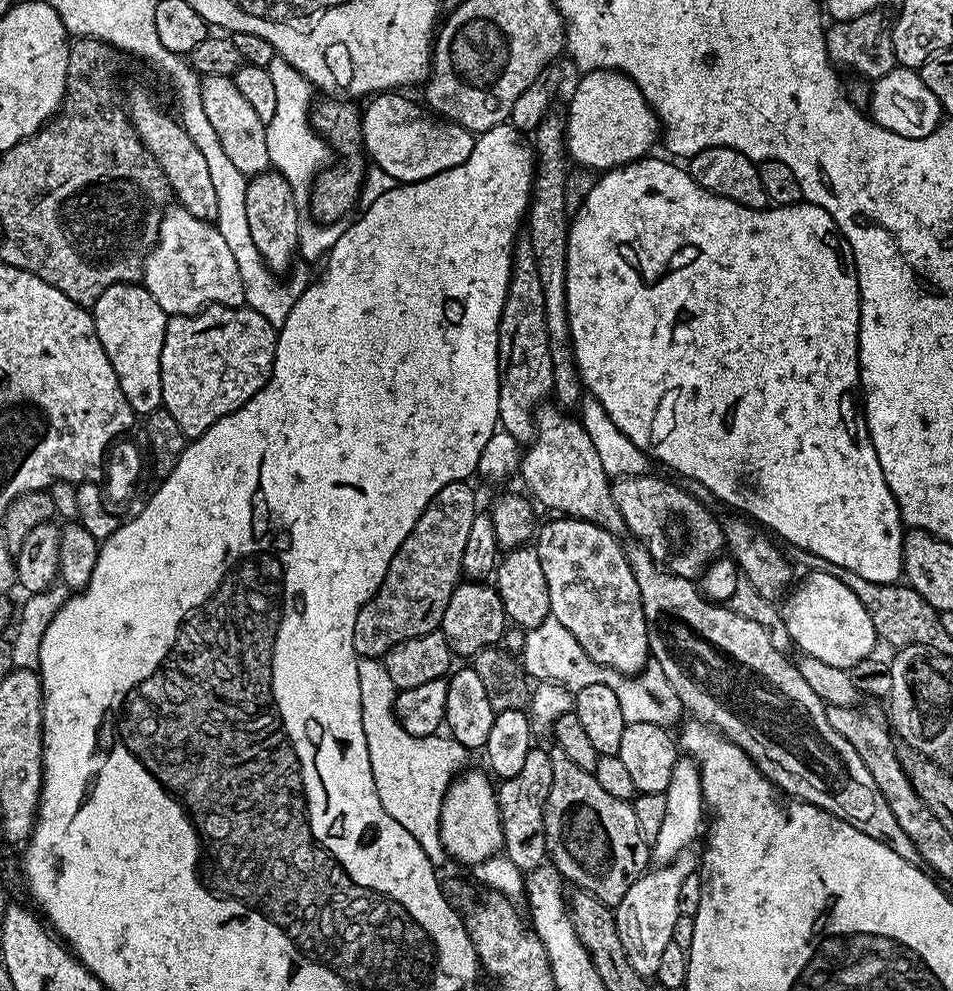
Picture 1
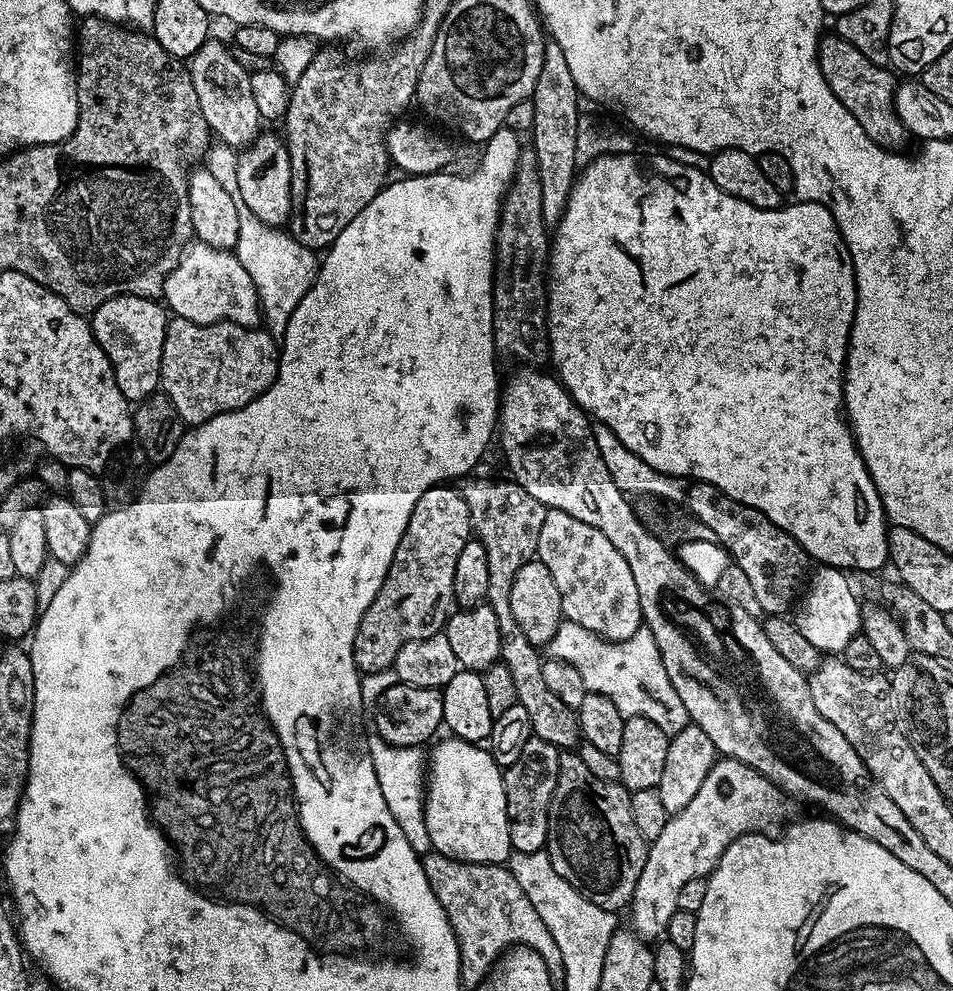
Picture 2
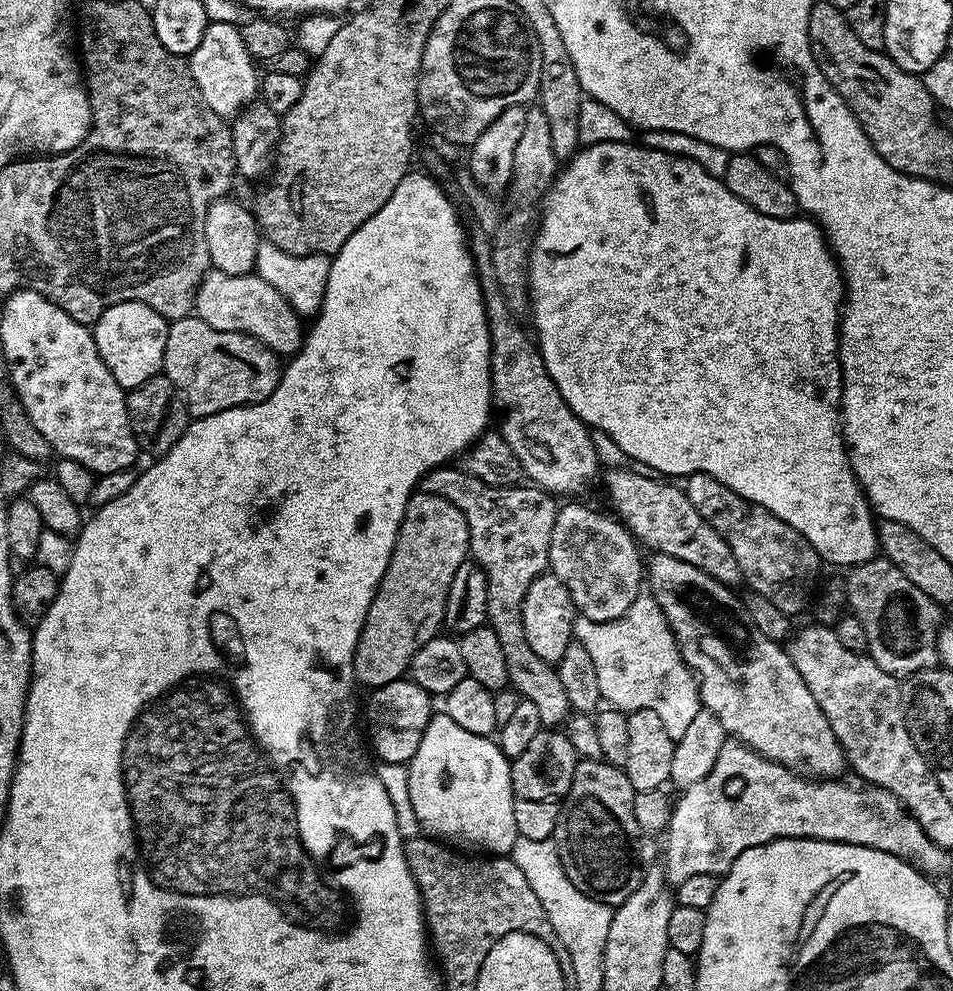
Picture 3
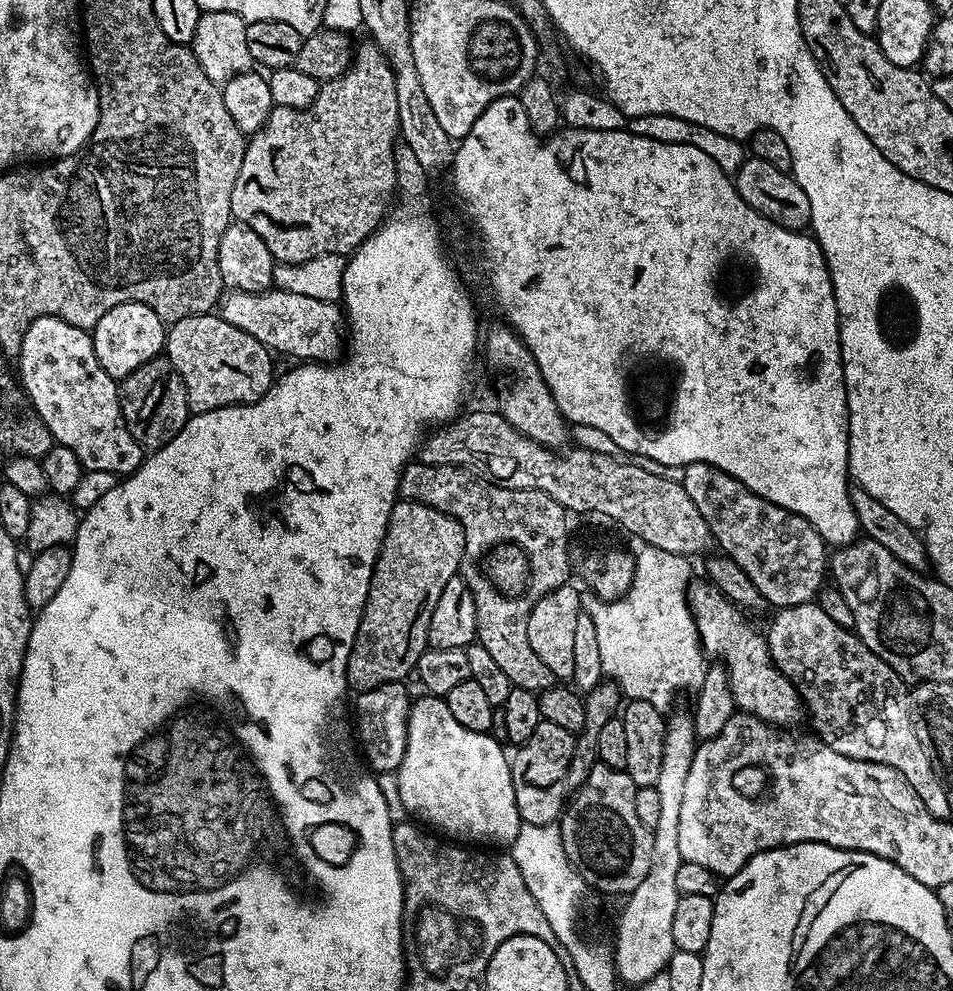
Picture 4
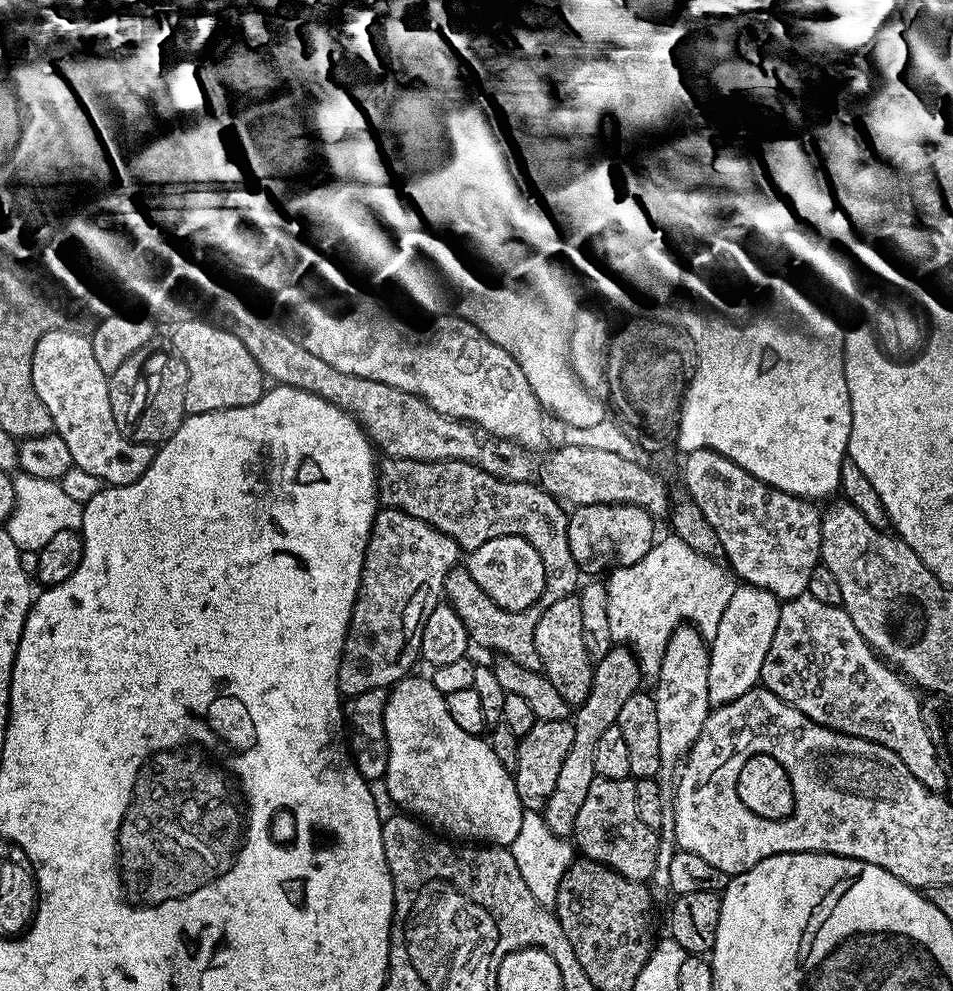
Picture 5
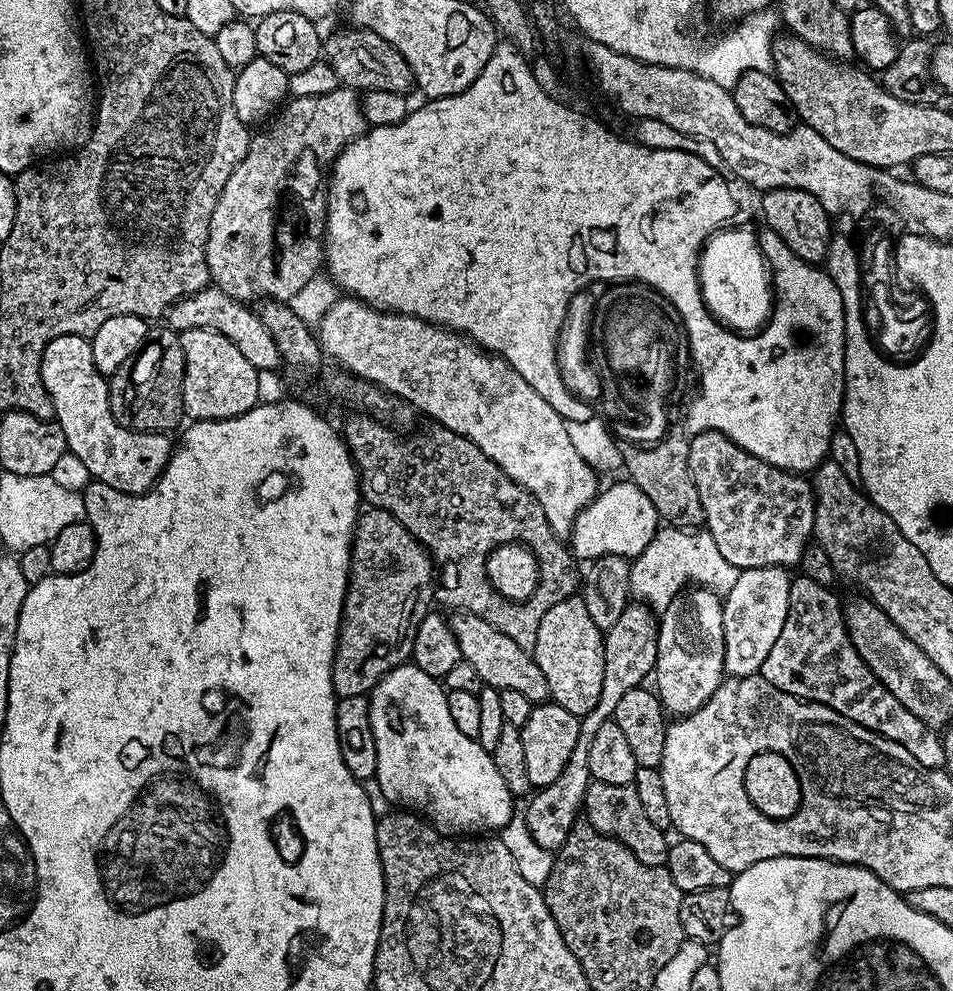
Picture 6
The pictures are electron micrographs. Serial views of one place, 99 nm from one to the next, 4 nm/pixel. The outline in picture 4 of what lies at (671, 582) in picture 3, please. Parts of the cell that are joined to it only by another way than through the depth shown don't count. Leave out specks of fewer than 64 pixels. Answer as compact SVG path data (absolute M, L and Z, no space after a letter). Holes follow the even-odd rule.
M707 582L701 584L693 583L688 591L688 609L692 611L692 617L696 623L696 629L700 635L700 646L709 657L717 656L717 661L722 662L728 672L729 688L732 691L732 698L735 707L741 713L757 716L760 720L765 720L773 726L788 726L784 724L796 724L802 720L802 705L800 695L796 692L796 687L791 684L779 670L772 660L772 655L768 649L767 639L760 636L752 629L748 622L749 617L735 604L730 603L721 592Z

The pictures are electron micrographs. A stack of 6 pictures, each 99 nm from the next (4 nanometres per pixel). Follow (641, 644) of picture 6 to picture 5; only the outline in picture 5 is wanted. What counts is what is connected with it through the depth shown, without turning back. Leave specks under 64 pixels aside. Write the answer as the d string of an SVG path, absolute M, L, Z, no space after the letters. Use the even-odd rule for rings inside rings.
M614 646L601 660L595 661L590 694L586 702L578 705L571 717L574 726L574 742L570 746L570 751L566 753L566 762L562 762L558 782L542 809L546 826L550 826L554 834L565 838L571 837L574 821L578 819L578 810L590 790L590 782L594 782L597 776L594 770L594 749L598 747L598 741L601 740L605 730L610 730L610 726L616 724L623 704L636 692L641 691L640 680L642 681L640 661L631 648Z

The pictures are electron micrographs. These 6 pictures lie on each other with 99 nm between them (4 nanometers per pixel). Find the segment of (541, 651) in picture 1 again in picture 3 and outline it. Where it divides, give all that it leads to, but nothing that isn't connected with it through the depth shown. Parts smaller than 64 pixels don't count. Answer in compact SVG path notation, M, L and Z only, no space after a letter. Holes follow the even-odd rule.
M651 594L636 596L626 614L608 622L577 618L572 630L575 643L586 646L586 654L590 654L590 662L594 662L601 701L621 712L654 710L666 734L675 741L682 738L694 716L702 709L700 689L676 645L668 619Z

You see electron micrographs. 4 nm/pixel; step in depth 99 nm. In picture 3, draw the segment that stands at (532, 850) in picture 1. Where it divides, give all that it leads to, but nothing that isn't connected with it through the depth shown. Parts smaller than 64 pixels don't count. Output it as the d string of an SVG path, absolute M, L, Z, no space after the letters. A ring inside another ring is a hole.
M541 727L526 750L511 761L512 797L514 798L514 822L517 833L526 838L552 839L552 831L558 822L564 795L570 790L578 757L570 738L556 728Z

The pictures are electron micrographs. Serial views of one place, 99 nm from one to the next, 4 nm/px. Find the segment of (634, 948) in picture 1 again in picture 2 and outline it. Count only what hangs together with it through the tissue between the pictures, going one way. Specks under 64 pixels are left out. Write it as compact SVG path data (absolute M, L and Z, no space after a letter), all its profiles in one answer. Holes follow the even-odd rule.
M717 759L690 804L679 814L671 815L666 822L666 830L662 830L662 834L658 834L658 838L648 844L648 857L642 866L642 874L638 878L638 886L630 905L631 927L636 935L649 942L663 937L668 931L670 918L678 911L678 893L682 891L682 886L686 886L690 878L707 877L708 873L714 871L726 846L730 846L730 842L734 842L739 836L744 836L747 832L763 833L771 829L768 828L771 824L783 825L789 819L788 803L790 800L784 791L758 770L737 760Z

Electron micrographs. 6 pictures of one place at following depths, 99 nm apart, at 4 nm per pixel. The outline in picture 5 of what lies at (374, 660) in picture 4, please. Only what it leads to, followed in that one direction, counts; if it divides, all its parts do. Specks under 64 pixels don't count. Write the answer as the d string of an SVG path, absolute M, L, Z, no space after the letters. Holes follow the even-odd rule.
M381 507L377 511L372 523L372 537L368 539L364 555L360 589L338 666L338 686L345 697L366 694L366 690L391 689L393 684L403 680L415 669L412 667L420 660L422 626L426 618L430 618L430 610L441 603L446 578L457 567L461 556L462 549L456 545L454 538L422 522L422 518L414 518L414 514L393 508Z

